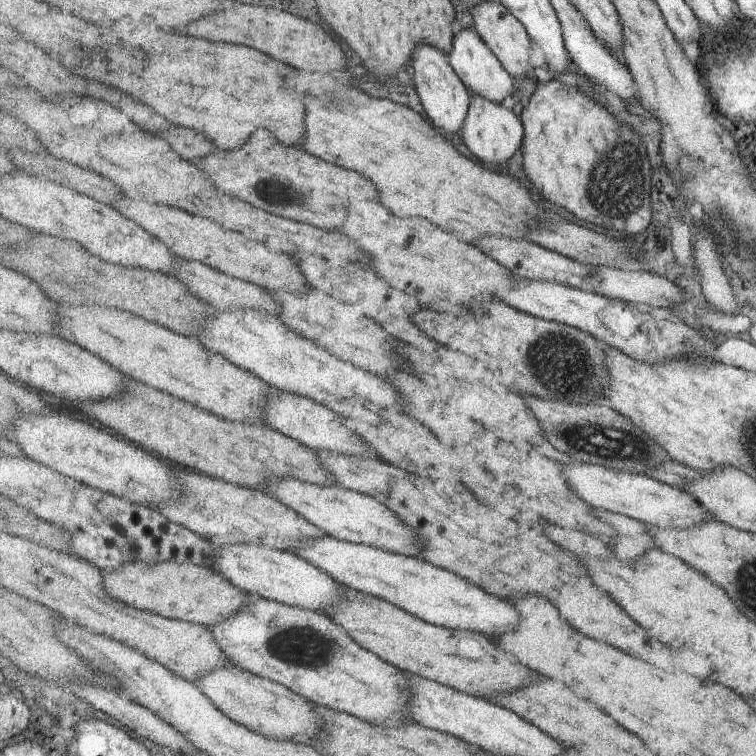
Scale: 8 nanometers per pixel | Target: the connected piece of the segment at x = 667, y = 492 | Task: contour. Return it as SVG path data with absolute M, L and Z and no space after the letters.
M575 461L566 464L563 471L570 488L587 504L605 510L620 512L652 527L659 528L699 528L711 522L711 512L691 492L677 486L669 486L644 474L605 468L598 464Z

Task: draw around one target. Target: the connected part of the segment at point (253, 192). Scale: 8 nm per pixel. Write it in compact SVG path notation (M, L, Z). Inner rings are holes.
M257 130L239 150L209 154L201 166L227 194L275 212L277 216L321 224L321 228L341 228L341 224L349 220L349 204L377 192L377 184L371 184L361 172L349 172L337 164L327 164L325 160L311 156L305 150L285 146L269 130Z

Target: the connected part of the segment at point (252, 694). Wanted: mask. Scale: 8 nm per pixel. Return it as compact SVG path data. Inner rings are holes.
M234 663L206 674L200 687L229 718L253 729L253 732L260 732L275 740L316 745L319 734L325 728L323 718L317 712L318 706L312 701L284 684L277 684L273 680L240 669Z

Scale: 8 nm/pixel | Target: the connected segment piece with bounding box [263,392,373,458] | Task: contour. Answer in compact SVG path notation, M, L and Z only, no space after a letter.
M282 392L277 396L273 396L269 400L269 404L264 402L263 413L265 414L263 420L267 422L267 426L316 451L338 454L339 456L345 454L345 456L373 458L361 437L344 425L342 414L313 399Z

